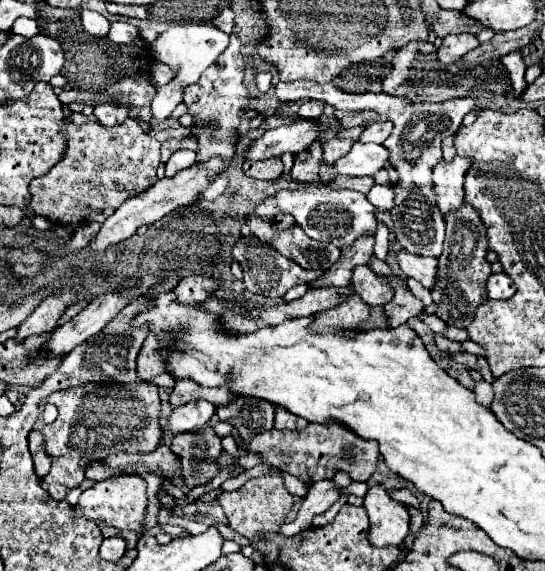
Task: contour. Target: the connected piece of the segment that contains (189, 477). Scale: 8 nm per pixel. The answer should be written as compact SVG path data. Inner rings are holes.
M211 426L199 432L177 434L171 442L171 450L181 458L181 474L185 478L185 486L195 488L219 474L215 460L221 452L221 438L213 432Z

